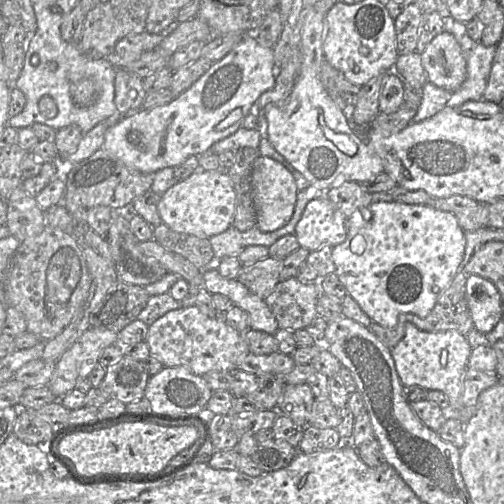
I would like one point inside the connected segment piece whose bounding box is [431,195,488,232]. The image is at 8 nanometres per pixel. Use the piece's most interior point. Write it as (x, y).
(471, 215)

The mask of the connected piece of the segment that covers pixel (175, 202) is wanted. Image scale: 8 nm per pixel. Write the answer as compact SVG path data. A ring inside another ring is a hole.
M196 169L161 196L157 206L162 223L178 233L210 238L227 230L236 212L236 193L227 171Z

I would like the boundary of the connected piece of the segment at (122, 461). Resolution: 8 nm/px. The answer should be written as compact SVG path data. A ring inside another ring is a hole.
M151 421L126 422L108 429L67 436L60 443L59 451L74 462L80 474L87 476L99 473L154 473L160 471L175 454L195 442L200 434L197 426L169 428Z

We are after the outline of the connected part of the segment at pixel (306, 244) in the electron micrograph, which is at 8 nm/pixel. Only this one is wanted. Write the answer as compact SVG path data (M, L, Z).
M324 194L307 203L294 235L299 245L309 252L324 245L334 247L346 240L347 218Z

